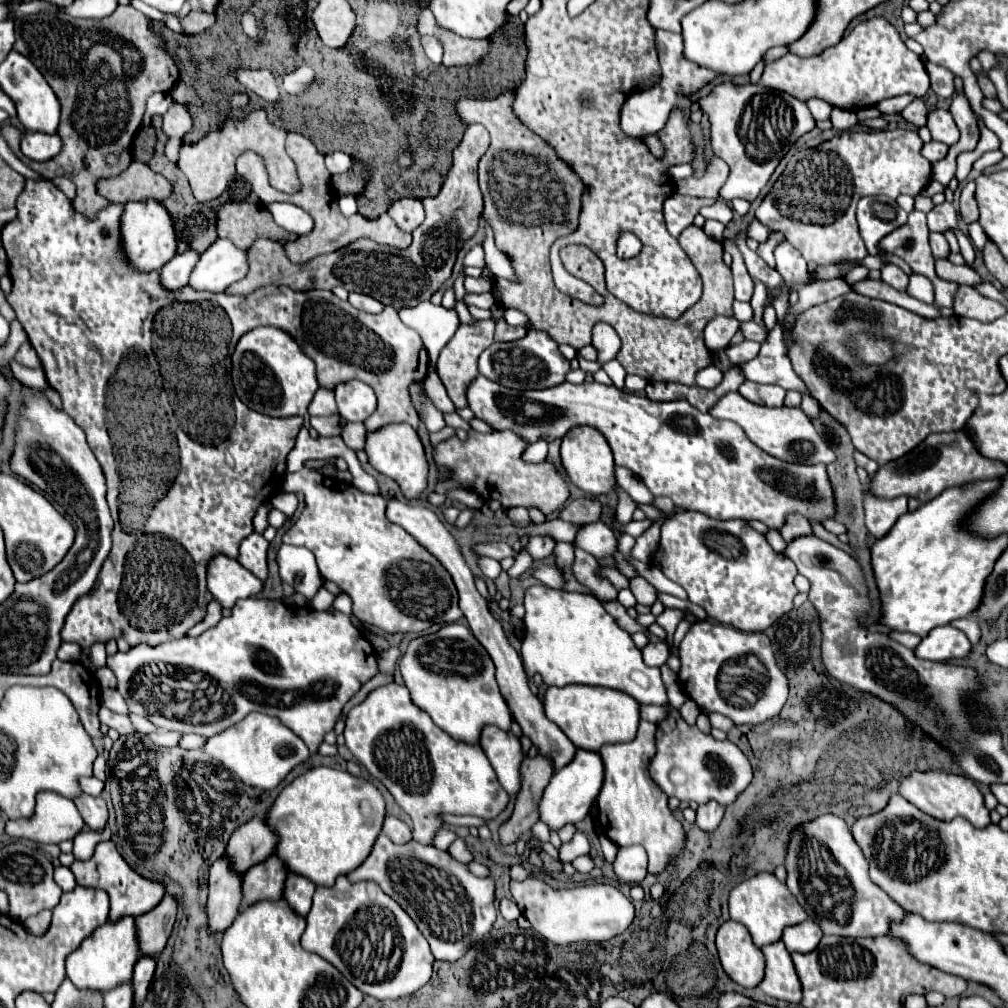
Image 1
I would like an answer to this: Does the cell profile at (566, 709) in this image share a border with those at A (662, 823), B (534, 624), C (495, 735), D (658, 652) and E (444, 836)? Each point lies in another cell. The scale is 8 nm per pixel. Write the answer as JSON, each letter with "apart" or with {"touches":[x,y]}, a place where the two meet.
{"A":{"touches":[622,742]},"B":{"touches":[598,686]},"C":"apart","D":"apart","E":"apart"}

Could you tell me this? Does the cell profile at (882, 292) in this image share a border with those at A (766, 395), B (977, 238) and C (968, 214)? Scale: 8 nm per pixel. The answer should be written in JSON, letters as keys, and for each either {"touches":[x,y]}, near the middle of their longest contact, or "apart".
{"A":"apart","B":"apart","C":"apart"}

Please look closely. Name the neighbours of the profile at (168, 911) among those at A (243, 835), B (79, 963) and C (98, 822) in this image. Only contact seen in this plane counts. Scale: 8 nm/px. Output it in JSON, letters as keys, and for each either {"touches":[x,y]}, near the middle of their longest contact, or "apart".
{"A":"apart","B":{"touches":[136,938]},"C":"apart"}

